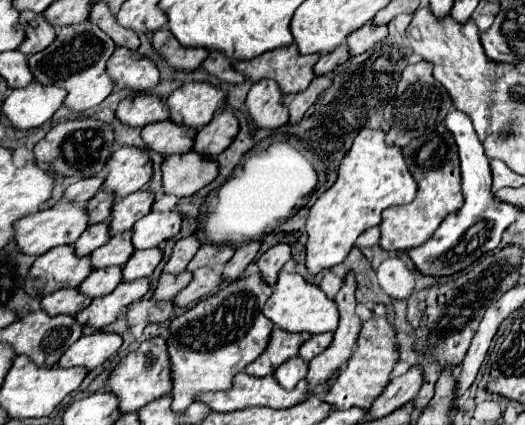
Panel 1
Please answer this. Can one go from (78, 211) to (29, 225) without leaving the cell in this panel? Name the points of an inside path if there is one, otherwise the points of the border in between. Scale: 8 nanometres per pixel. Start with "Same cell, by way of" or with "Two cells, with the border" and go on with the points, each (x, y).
Same cell, by way of (53, 215)

